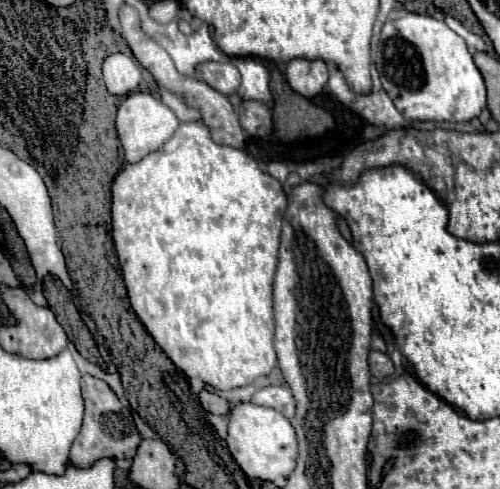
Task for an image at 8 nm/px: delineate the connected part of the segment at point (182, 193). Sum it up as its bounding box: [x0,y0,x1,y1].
[111,121,287,391]

